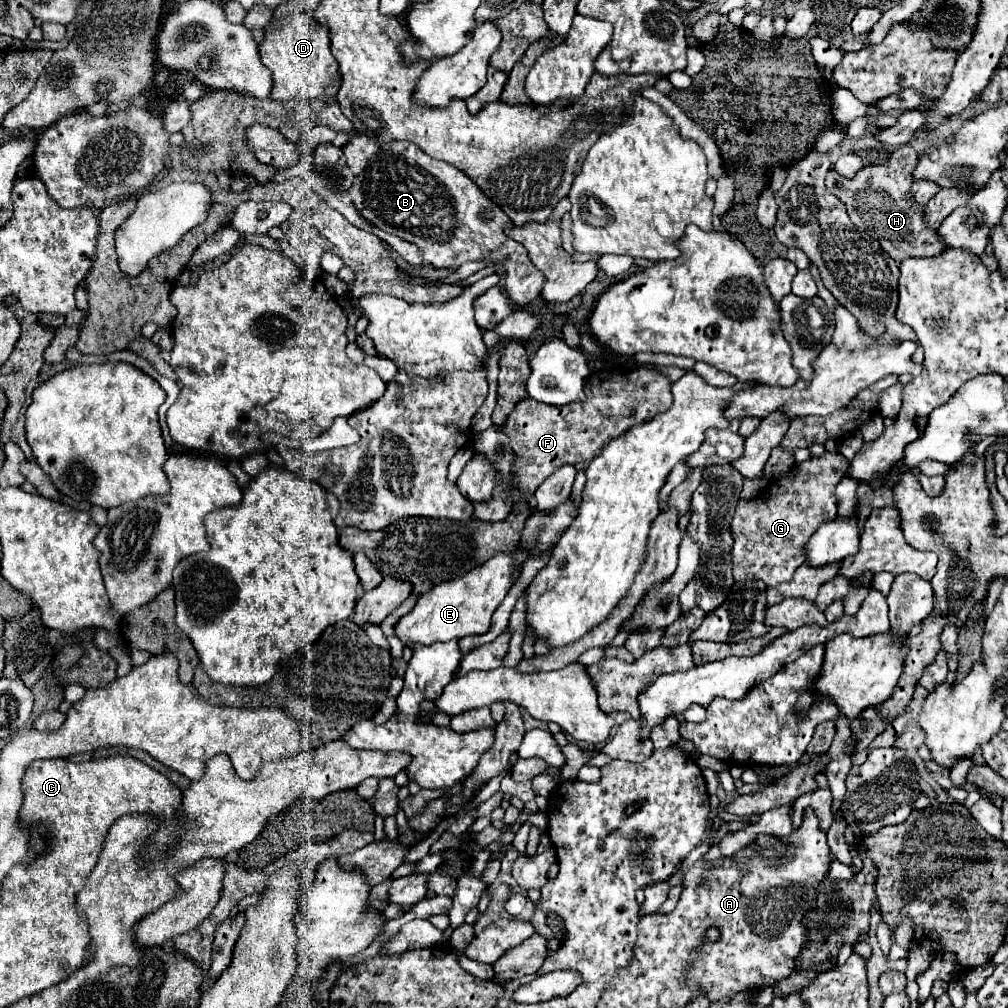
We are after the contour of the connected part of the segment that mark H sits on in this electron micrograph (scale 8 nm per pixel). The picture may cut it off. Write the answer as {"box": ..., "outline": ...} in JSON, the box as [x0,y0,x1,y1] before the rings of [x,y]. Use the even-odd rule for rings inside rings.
{"box":[825,144,949,262],"outline":[[[911,144],[899,146],[887,162],[883,164],[871,164],[863,166],[861,172],[853,178],[845,178],[837,174],[837,170],[831,170],[825,184],[831,194],[841,198],[841,202],[847,206],[847,214],[851,222],[865,230],[871,232],[881,246],[885,248],[891,258],[897,262],[903,262],[909,256],[937,256],[945,252],[949,246],[941,240],[937,230],[929,230],[925,218],[925,206],[913,202],[911,194],[911,184],[913,184],[913,166],[917,166],[919,154]]]}

